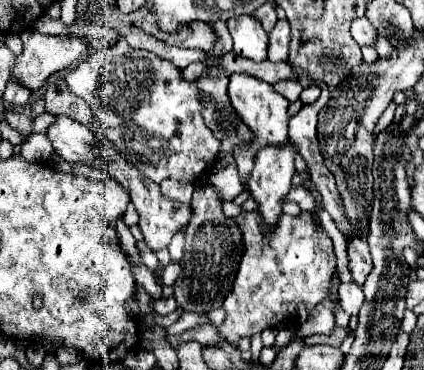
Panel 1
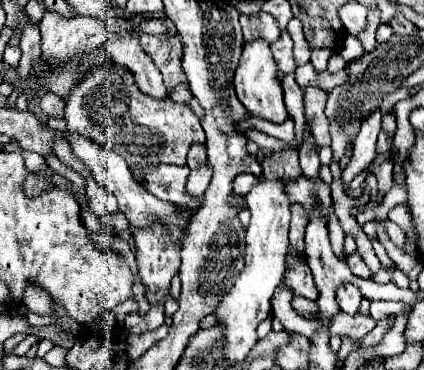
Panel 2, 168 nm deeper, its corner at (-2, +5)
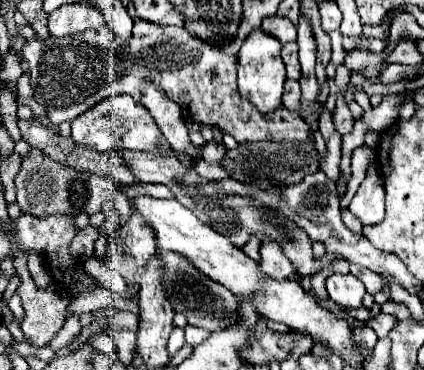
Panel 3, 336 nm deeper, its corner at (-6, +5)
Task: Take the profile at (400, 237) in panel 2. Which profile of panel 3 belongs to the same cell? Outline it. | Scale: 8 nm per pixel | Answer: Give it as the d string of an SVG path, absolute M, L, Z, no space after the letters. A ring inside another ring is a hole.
M374 161L368 165L366 179L360 183L348 209L362 225L376 225L384 219L384 181L380 167Z

